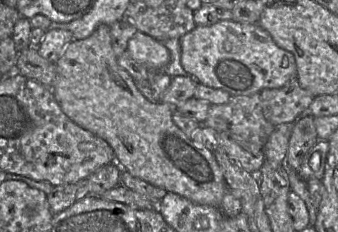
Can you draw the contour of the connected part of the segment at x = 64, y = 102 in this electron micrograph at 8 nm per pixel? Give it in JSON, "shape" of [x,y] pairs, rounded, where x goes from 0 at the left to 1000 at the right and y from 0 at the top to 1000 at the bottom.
{"shape":[[[299,103],[263,159],[210,177],[163,284],[166,332],[151,392],[183,478],[225,539],[311,603],[337,651],[340,707],[361,733],[571,875],[639,897],[651,888],[678,810],[633,659],[553,591],[512,530],[512,457],[491,444],[447,444],[411,397],[399,349],[346,272],[322,108]]]}

